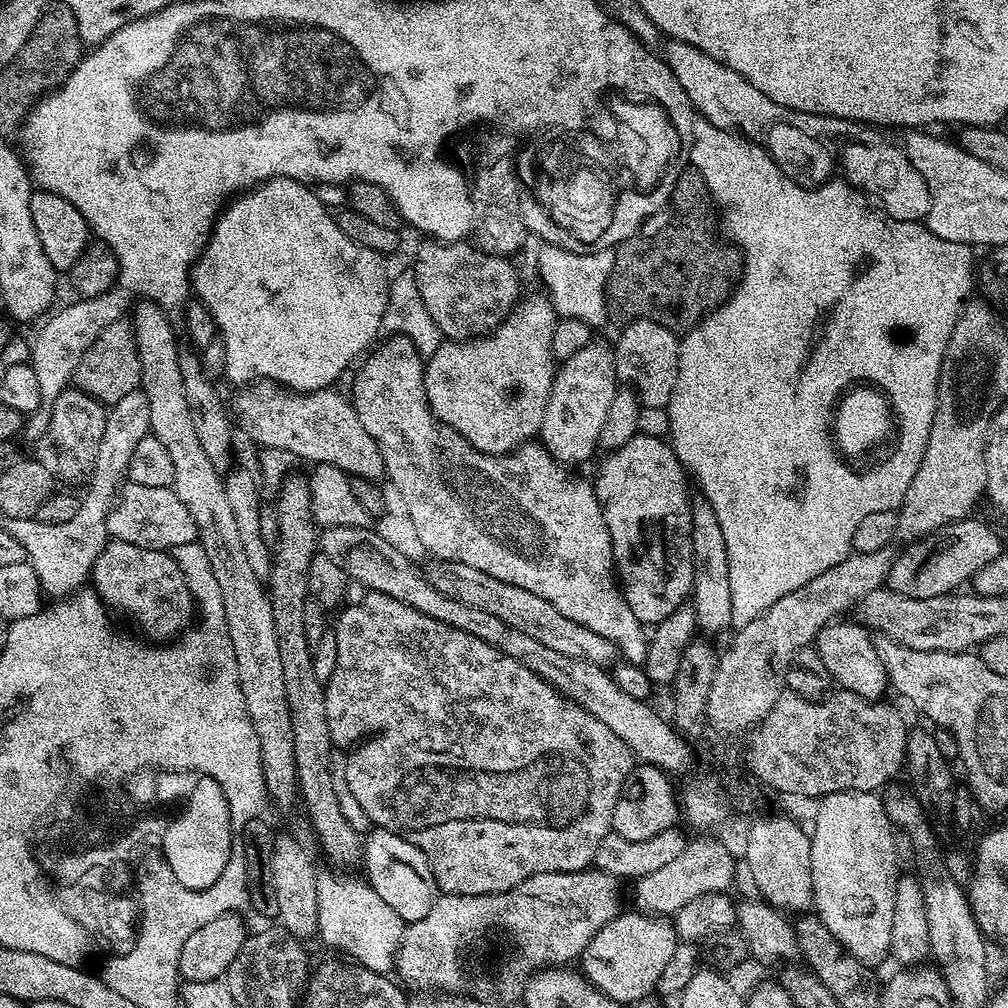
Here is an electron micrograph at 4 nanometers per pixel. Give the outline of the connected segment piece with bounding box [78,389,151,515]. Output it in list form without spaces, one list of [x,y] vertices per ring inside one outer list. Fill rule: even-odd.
[[[136,389],[111,405],[107,411],[104,436],[100,441],[97,462],[90,469],[92,480],[88,490],[81,497],[78,513],[80,514],[109,514],[119,499],[119,494],[125,483],[130,460],[136,445],[150,431],[150,409],[147,396],[141,389]]]

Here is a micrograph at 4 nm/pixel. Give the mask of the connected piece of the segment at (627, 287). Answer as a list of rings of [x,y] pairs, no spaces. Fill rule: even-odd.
[[[685,170],[676,176],[676,182],[679,187],[674,190],[674,194],[670,194],[667,204],[665,204],[659,212],[655,212],[649,220],[645,220],[644,224],[637,232],[625,235],[623,239],[621,239],[624,241],[622,241],[621,244],[617,243],[615,245],[616,253],[614,254],[613,269],[610,270],[608,278],[606,296],[613,309],[616,307],[622,315],[628,316],[624,318],[658,322],[658,326],[666,326],[671,332],[683,334],[687,332],[689,328],[696,327],[709,312],[716,311],[720,305],[726,303],[726,301],[731,298],[733,290],[735,290],[737,284],[740,282],[740,276],[744,273],[744,253],[741,252],[735,244],[725,242],[722,239],[721,233],[718,231],[718,212],[714,207],[712,195],[708,193],[708,187],[702,178],[702,174],[695,170]]]

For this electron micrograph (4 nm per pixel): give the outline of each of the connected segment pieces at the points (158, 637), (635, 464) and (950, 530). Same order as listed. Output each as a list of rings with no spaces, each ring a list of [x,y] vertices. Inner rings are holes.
[[[110,540],[92,568],[90,582],[105,605],[128,612],[152,642],[173,641],[191,627],[196,616],[195,600],[185,574],[175,557],[163,549]]]
[[[637,434],[634,438],[630,438],[630,442],[626,442],[626,446],[622,446],[616,452],[609,452],[603,458],[600,464],[600,473],[594,479],[594,487],[596,489],[596,497],[604,510],[604,518],[606,520],[606,530],[610,534],[610,542],[612,543],[612,563],[614,571],[618,577],[619,587],[624,593],[624,600],[630,606],[630,610],[634,610],[634,618],[640,620],[641,625],[655,626],[662,623],[670,614],[685,607],[686,601],[689,599],[692,590],[692,564],[691,564],[691,508],[690,497],[688,498],[688,484],[683,464],[680,463],[673,450],[671,443],[667,439],[659,440],[656,436],[644,436],[645,434]]]
[[[977,518],[959,520],[938,532],[932,533],[923,539],[912,542],[908,549],[897,551],[896,561],[890,568],[886,586],[898,594],[906,594],[910,598],[934,598],[945,594],[952,594],[957,591],[959,584],[967,585],[976,572],[982,570],[988,563],[993,562],[1002,553],[1000,536],[988,524],[983,524]]]

